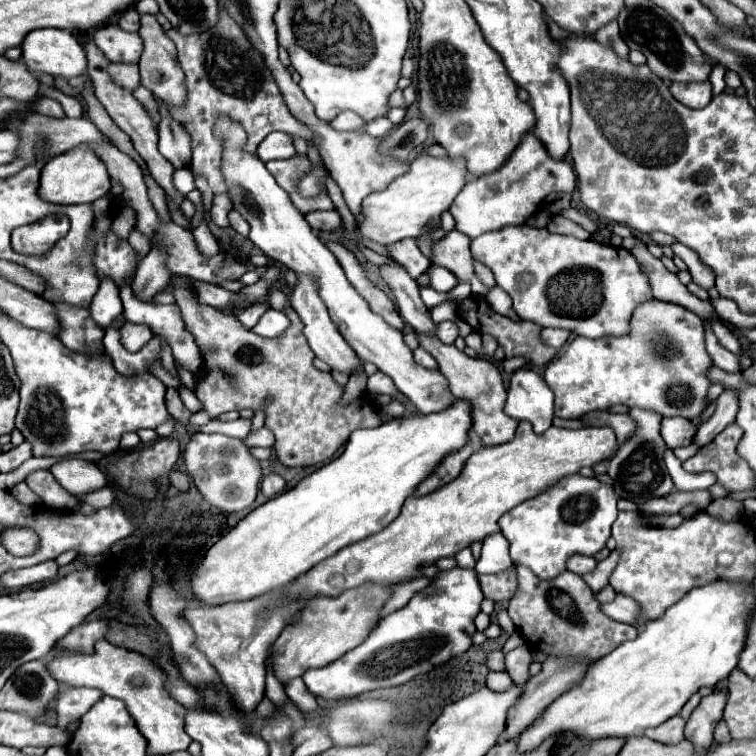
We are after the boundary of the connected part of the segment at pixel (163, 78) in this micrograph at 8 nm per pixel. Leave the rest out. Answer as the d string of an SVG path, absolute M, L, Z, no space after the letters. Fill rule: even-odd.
M141 15L141 29L139 35L143 39L143 55L139 59L139 71L141 71L141 85L147 87L155 97L159 97L165 103L181 105L185 101L185 75L183 69L177 63L177 51L175 43L165 37L161 25L157 23L155 15Z

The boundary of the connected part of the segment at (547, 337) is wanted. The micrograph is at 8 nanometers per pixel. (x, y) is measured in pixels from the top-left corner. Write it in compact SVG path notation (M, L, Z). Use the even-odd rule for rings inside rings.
M543 329L541 339L543 339L543 343L547 343L555 349L561 349L565 345L565 341L569 339L569 331L565 331L565 329Z

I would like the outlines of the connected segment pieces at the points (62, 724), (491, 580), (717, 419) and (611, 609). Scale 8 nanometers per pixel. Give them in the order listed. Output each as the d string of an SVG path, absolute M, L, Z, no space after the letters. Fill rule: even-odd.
M75 687L75 689L61 691L55 701L57 727L65 731L73 719L79 719L81 715L85 715L101 697L103 697L101 691L87 689L87 687Z
M511 565L505 573L495 575L479 575L479 583L483 589L483 595L491 601L509 601L513 593L517 591L517 575L515 565Z
M723 391L715 401L715 413L707 423L699 425L699 431L695 435L695 443L707 445L717 433L721 433L729 423L735 421L737 415L737 399L735 391Z
M617 593L613 601L609 603L603 603L601 605L601 611L611 617L613 621L621 621L621 623L629 623L629 625L637 625L637 617L639 617L639 605L623 595L623 593Z

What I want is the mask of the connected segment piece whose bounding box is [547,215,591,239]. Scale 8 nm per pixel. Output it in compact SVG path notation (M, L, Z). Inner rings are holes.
M561 215L553 217L553 221L547 225L547 229L549 229L551 233L575 235L575 237L579 237L579 239L589 239L589 237L591 237L591 233L589 233L589 231L585 231L581 225L573 223L571 219L565 219L565 217L561 217Z

